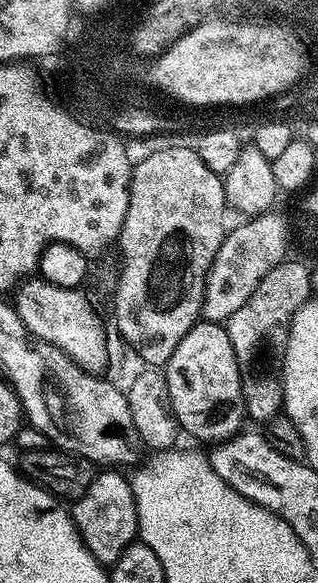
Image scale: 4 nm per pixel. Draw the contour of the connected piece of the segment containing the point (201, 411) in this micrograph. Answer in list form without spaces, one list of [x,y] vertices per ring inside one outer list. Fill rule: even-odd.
[[[195,323],[184,341],[176,345],[176,353],[164,368],[168,381],[168,393],[179,428],[198,439],[221,441],[230,439],[243,430],[242,419],[247,418],[240,369],[236,365],[236,353],[225,326],[220,323]]]

